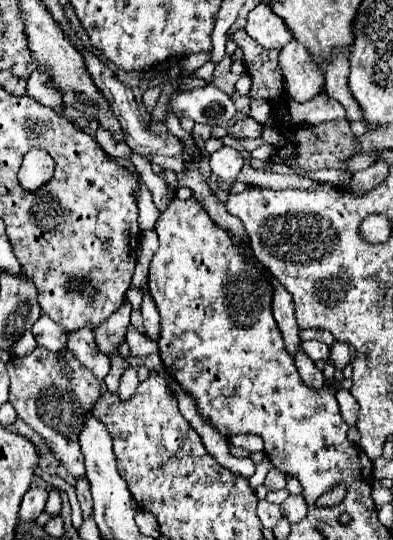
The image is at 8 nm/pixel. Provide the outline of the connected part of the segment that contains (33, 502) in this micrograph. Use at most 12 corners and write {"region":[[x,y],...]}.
{"region":[[30,488],[20,504],[20,524],[42,514],[48,492]]}

